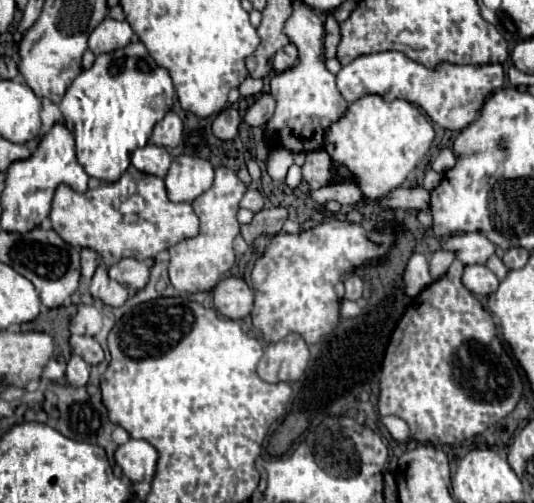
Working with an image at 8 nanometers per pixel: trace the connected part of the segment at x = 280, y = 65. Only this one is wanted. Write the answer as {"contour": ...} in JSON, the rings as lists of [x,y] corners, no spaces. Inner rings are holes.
{"contour":[[[288,43],[286,47],[282,47],[282,51],[276,53],[276,57],[274,57],[274,71],[276,73],[282,73],[282,71],[290,69],[296,63],[296,57],[298,57],[296,45],[294,43]]]}

